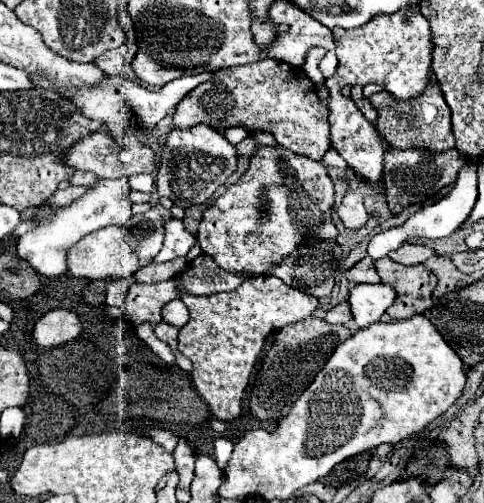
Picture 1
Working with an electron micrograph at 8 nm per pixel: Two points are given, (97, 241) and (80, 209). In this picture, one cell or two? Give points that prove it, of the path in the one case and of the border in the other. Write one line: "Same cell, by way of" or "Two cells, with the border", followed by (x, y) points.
Two cells, with the border (67, 273), (66, 258), (69, 247), (72, 247), (73, 243), (78, 242), (85, 235), (109, 225), (123, 227)

